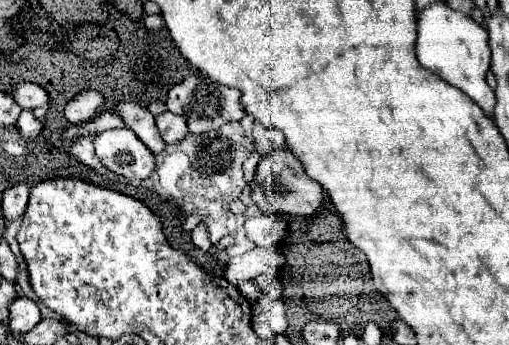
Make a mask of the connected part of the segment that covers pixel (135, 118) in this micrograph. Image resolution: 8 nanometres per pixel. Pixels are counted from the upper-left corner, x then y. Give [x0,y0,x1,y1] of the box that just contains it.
[110,101,166,155]

